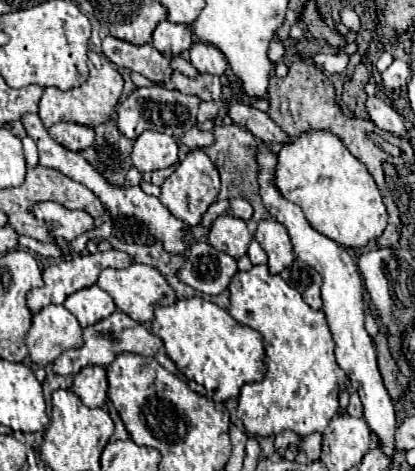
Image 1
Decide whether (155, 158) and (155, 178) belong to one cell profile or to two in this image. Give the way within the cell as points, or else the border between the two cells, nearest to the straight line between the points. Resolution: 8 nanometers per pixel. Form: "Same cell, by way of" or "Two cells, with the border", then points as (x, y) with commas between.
Two cells, with the border (142, 173), (153, 172), (154, 170), (161, 170), (164, 168), (171, 168), (172, 166), (175, 166)

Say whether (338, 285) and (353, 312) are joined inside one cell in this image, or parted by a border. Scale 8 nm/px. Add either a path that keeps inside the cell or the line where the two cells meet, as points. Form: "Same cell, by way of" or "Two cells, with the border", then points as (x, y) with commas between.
Same cell, by way of (345, 299)

